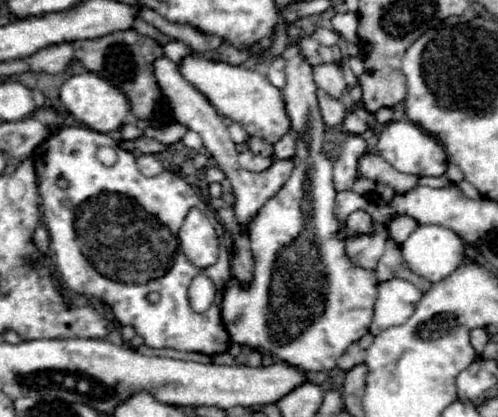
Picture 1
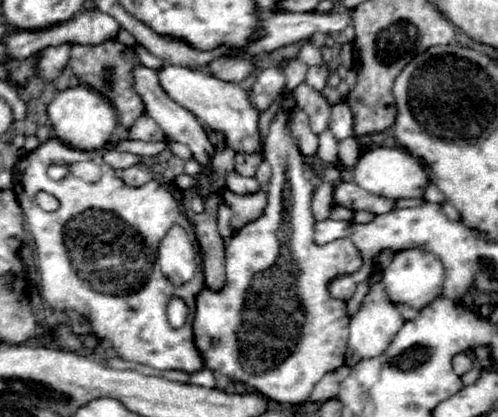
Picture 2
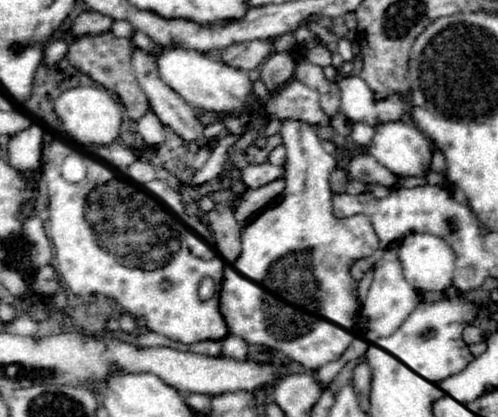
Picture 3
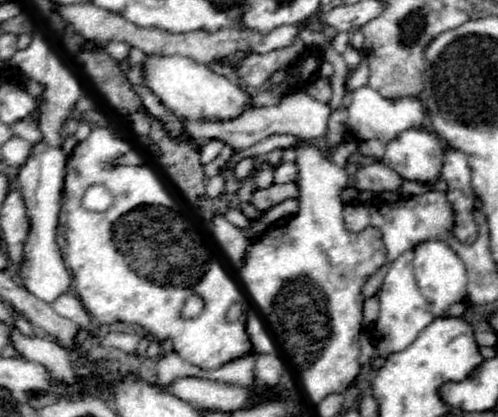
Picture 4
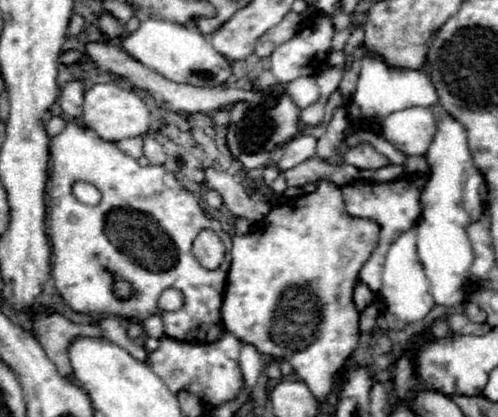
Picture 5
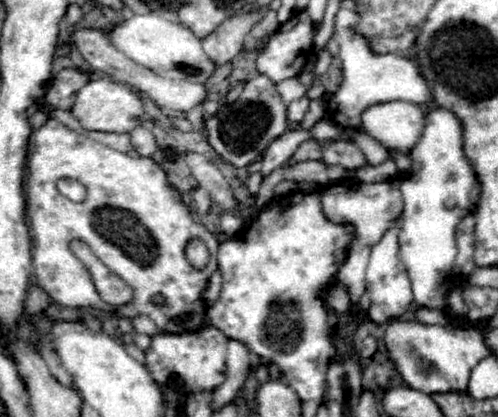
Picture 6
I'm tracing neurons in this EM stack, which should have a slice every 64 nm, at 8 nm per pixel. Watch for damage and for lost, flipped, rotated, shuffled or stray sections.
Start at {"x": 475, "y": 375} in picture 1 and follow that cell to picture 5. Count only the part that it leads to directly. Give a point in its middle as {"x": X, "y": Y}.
{"x": 460, "y": 365}

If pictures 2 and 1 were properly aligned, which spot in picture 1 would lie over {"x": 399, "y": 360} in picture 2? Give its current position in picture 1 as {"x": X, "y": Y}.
{"x": 418, "y": 330}

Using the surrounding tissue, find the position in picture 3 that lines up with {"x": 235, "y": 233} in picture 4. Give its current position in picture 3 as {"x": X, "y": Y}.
{"x": 230, "y": 212}

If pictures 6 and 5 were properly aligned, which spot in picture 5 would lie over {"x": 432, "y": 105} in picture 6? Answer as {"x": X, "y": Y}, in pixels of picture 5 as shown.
{"x": 443, "y": 108}

